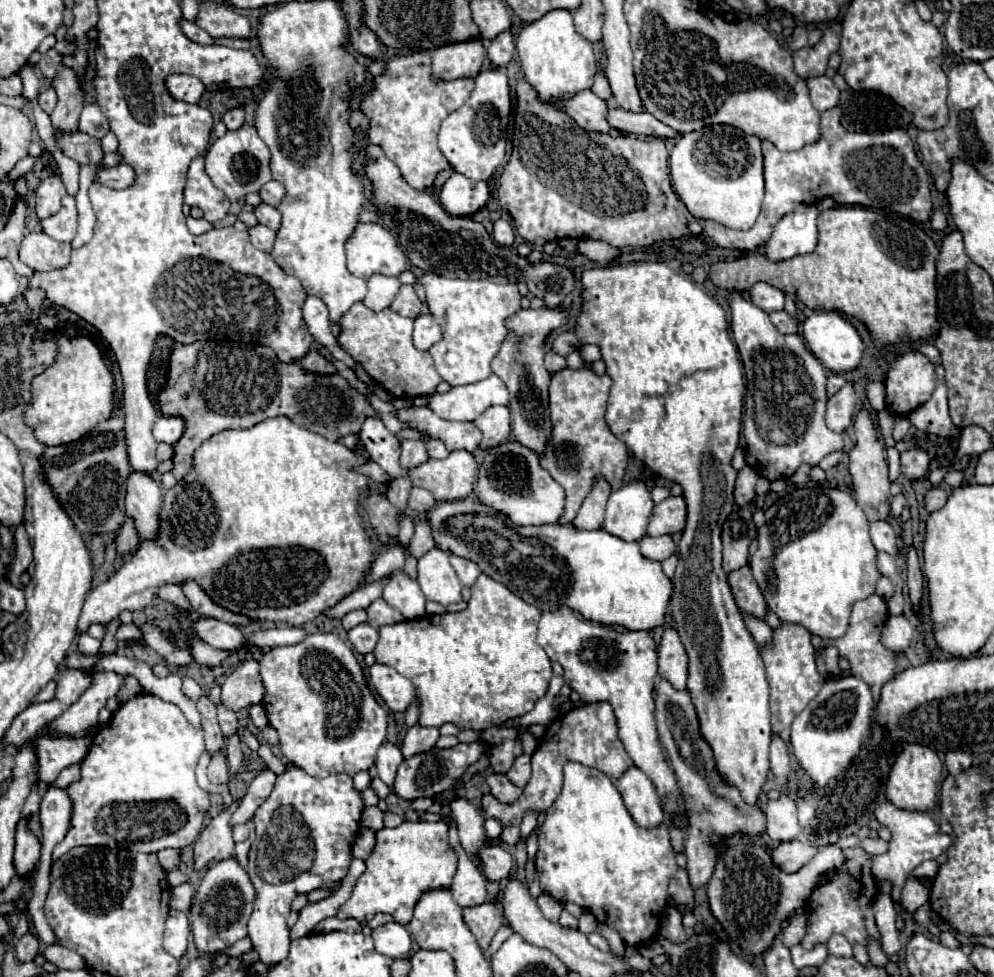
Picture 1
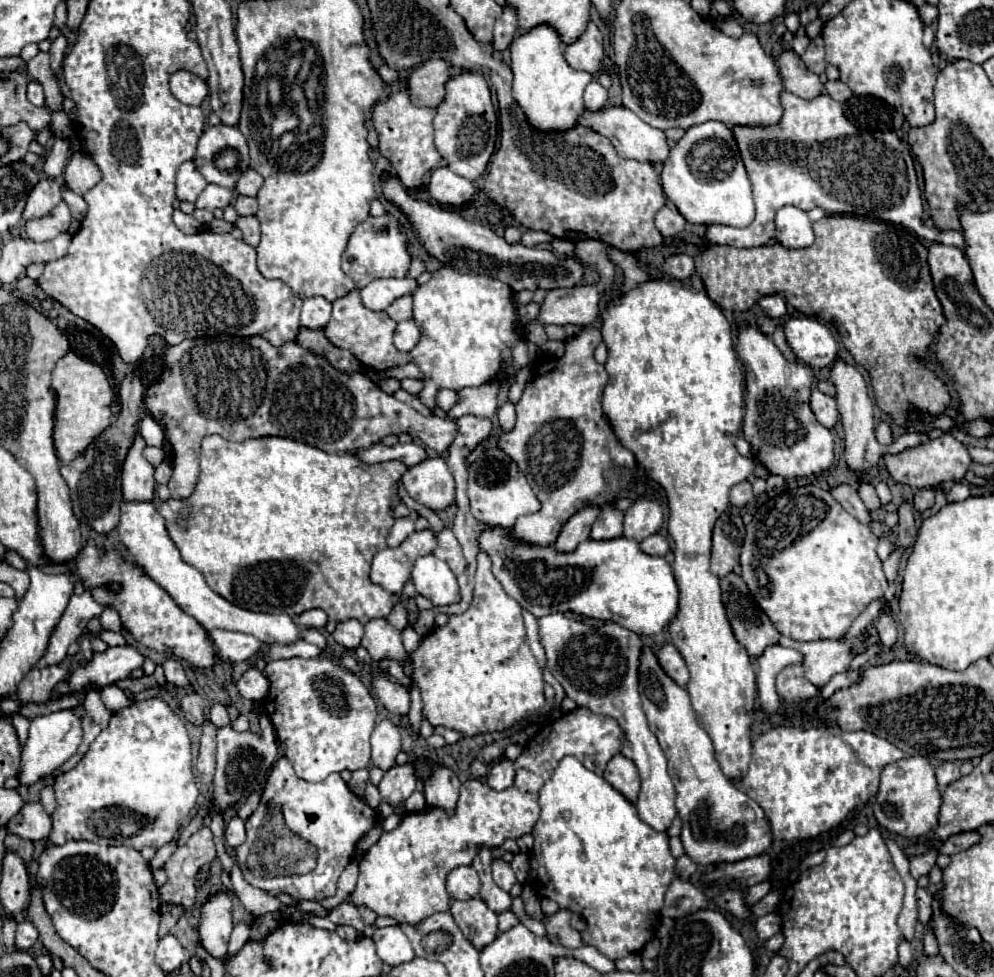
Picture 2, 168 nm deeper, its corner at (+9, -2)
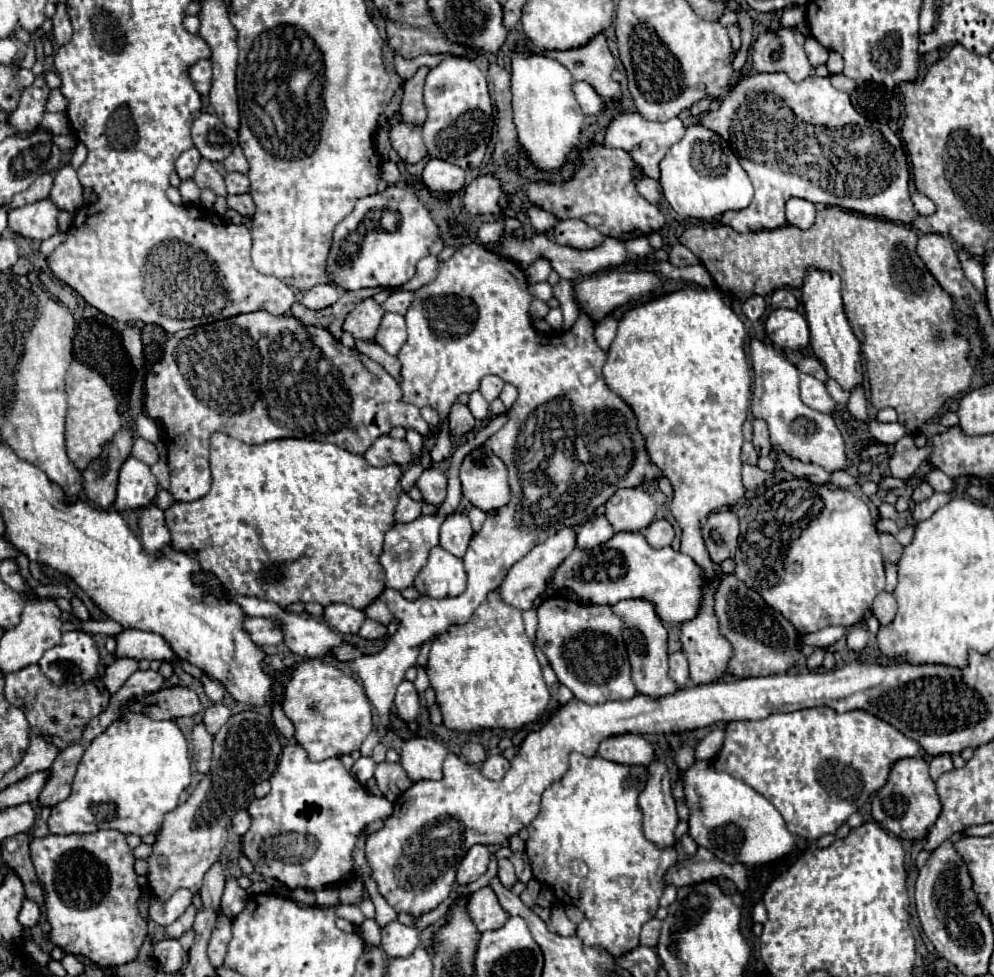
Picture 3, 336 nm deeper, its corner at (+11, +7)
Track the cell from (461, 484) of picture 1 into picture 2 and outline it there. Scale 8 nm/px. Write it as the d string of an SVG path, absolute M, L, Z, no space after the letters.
M426 458L408 468L402 484L410 498L434 512L442 512L454 502L454 478L442 458Z

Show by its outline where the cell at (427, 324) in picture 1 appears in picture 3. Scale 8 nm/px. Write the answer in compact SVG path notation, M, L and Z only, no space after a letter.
M386 313L384 321L376 333L376 343L390 355L398 355L406 341L406 321L398 313Z

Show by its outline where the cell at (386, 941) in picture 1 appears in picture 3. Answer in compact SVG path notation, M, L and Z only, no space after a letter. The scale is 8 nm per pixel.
M390 921L386 927L382 927L382 949L388 957L408 957L418 943L418 931L402 925L400 921Z

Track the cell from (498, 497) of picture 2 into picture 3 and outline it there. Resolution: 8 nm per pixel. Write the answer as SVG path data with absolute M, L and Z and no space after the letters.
M488 447L468 453L460 467L462 495L484 513L506 507L512 501L508 469L504 461Z

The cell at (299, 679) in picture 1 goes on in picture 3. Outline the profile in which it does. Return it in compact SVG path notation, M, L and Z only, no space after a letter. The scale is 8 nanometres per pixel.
M308 659L294 665L284 689L282 709L296 727L296 743L306 751L308 759L316 763L358 751L374 727L372 707L364 687L328 659Z

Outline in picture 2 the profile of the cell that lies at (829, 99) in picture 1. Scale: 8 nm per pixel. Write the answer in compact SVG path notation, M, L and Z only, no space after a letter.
M784 50L776 58L776 66L784 84L784 90L810 100L822 92L822 82L818 74L808 70L802 62L802 58L794 50Z

